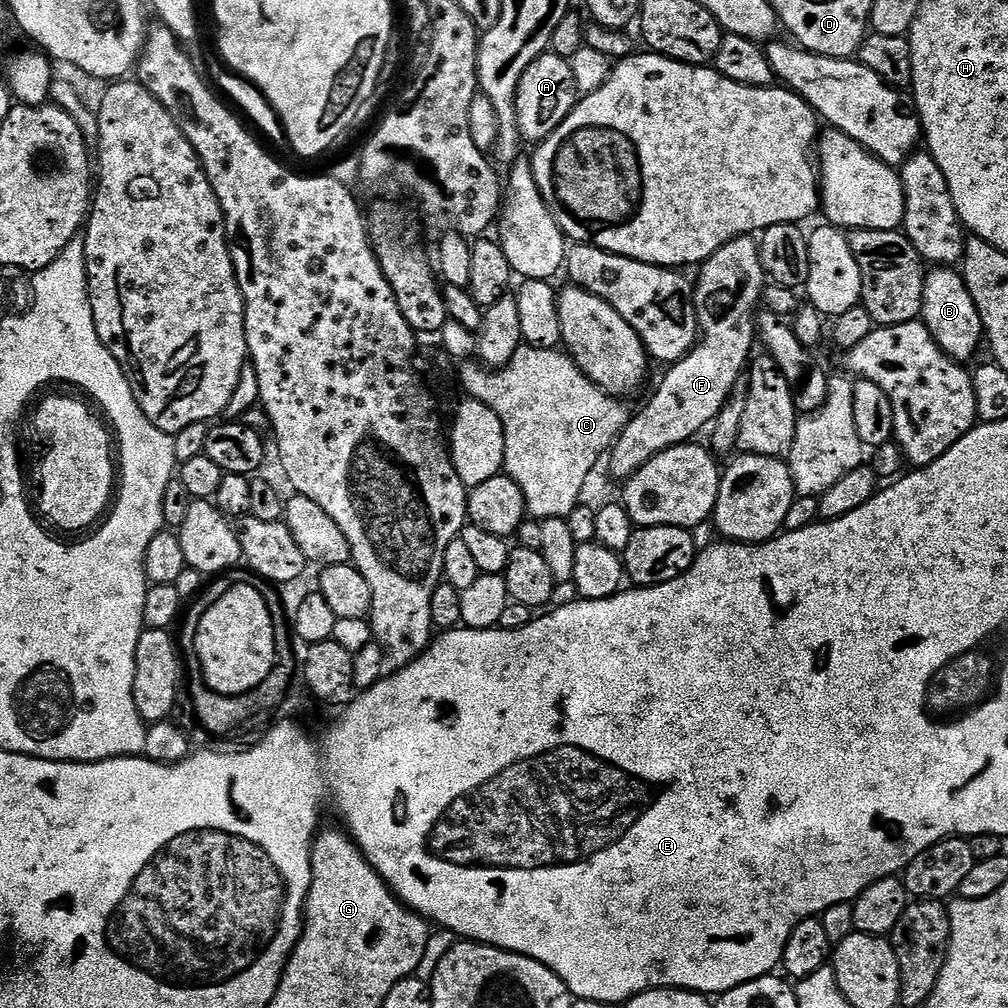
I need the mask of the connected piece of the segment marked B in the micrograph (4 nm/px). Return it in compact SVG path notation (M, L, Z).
M936 266L924 277L924 311L922 322L940 343L940 348L954 360L968 362L976 352L980 340L985 339L984 323L974 306L974 298L966 286L963 275L952 266Z

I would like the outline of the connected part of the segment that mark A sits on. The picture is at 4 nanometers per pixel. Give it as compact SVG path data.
M549 50L538 57L522 74L516 95L516 113L520 119L520 135L525 141L543 142L550 138L562 122L576 109L578 93L571 63Z

